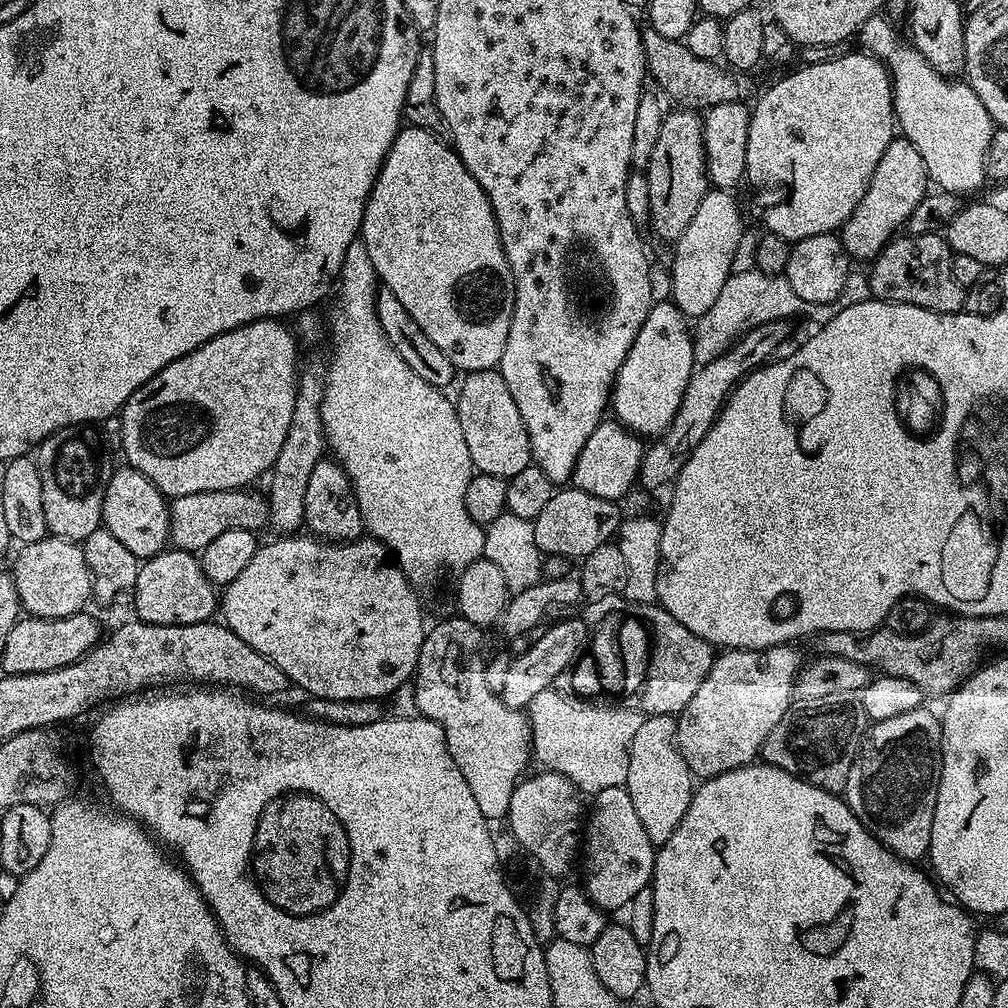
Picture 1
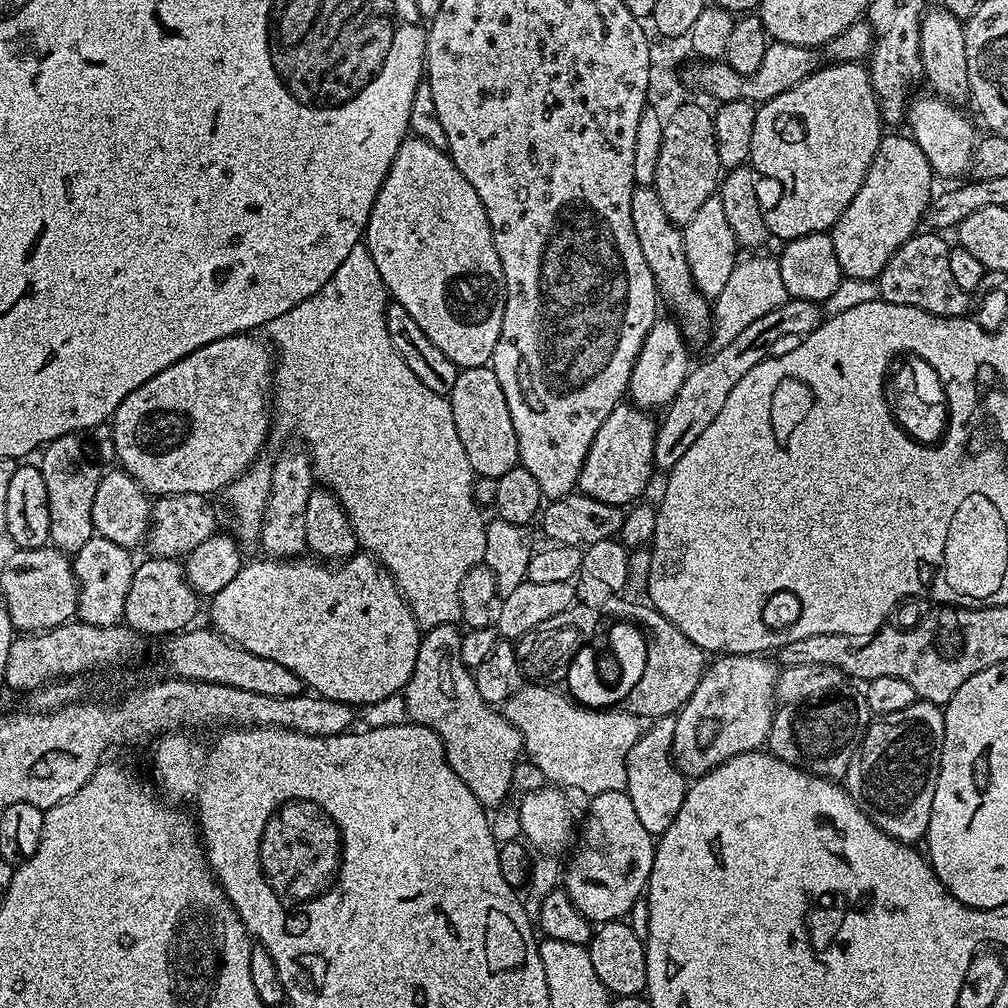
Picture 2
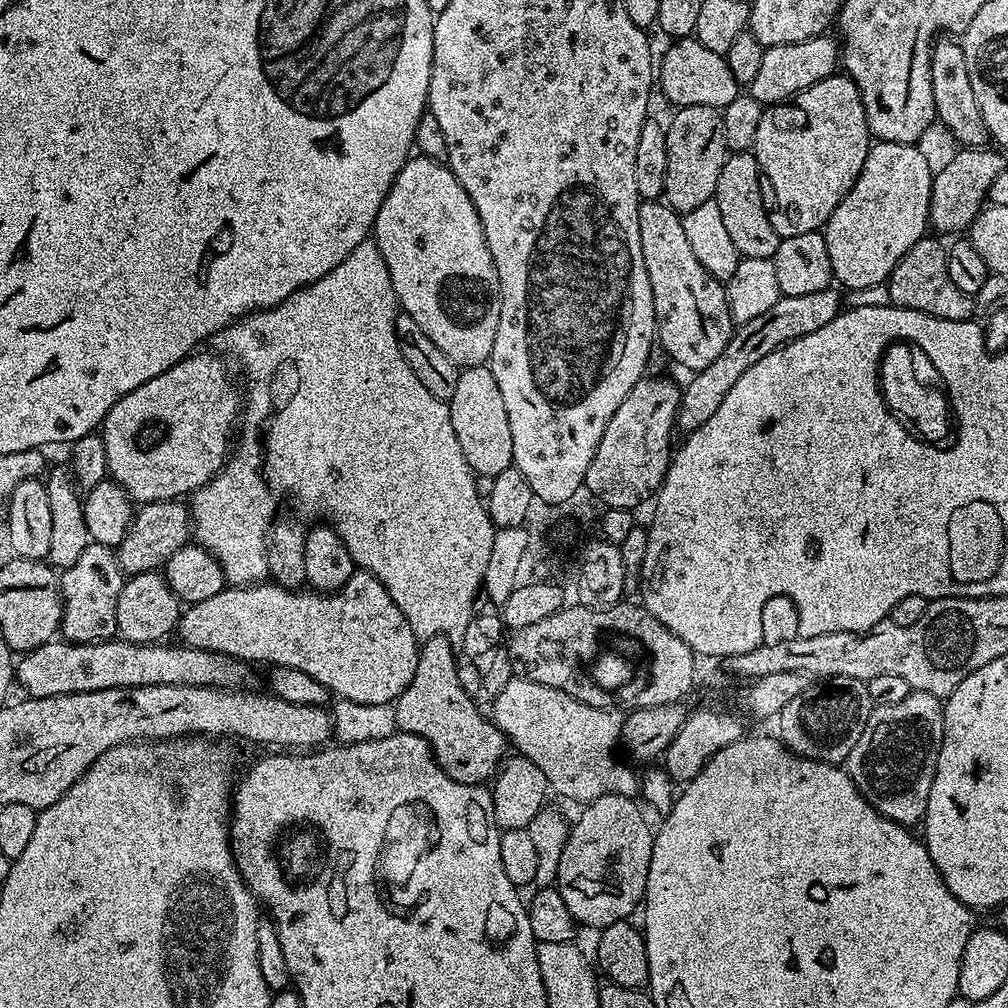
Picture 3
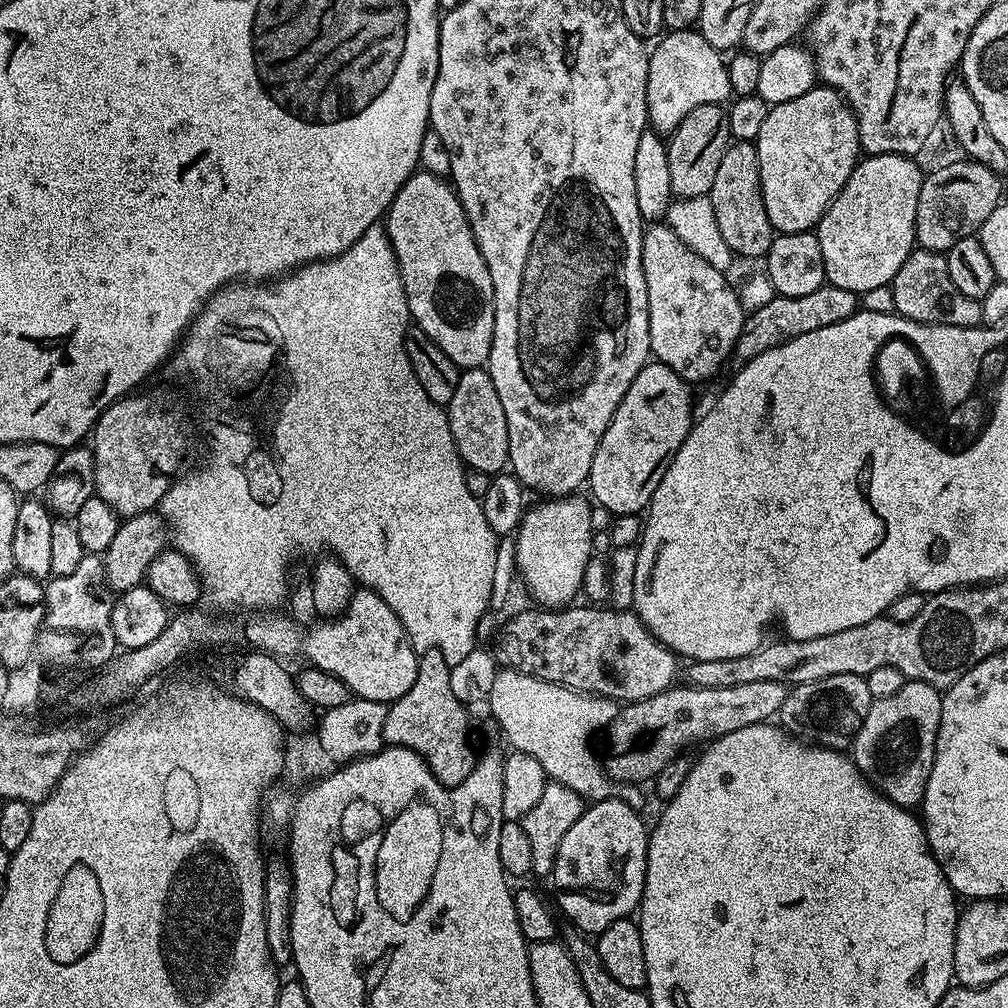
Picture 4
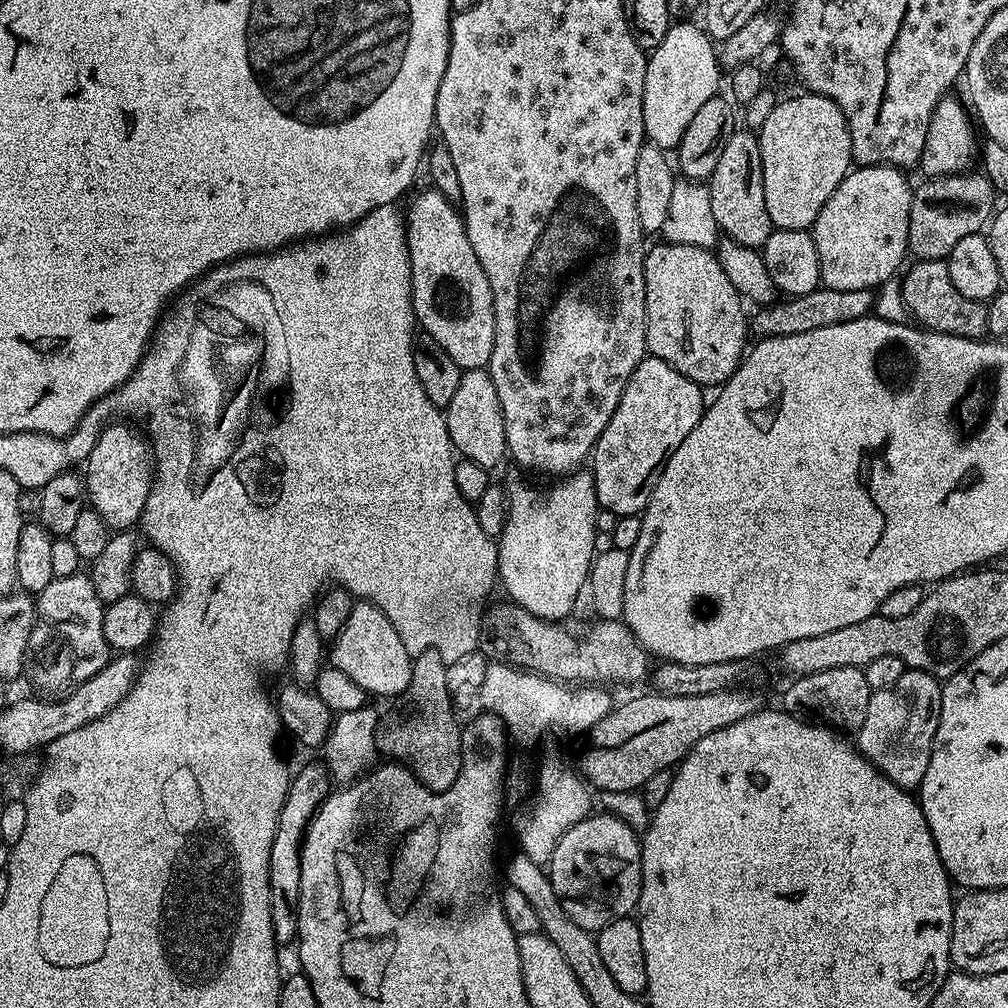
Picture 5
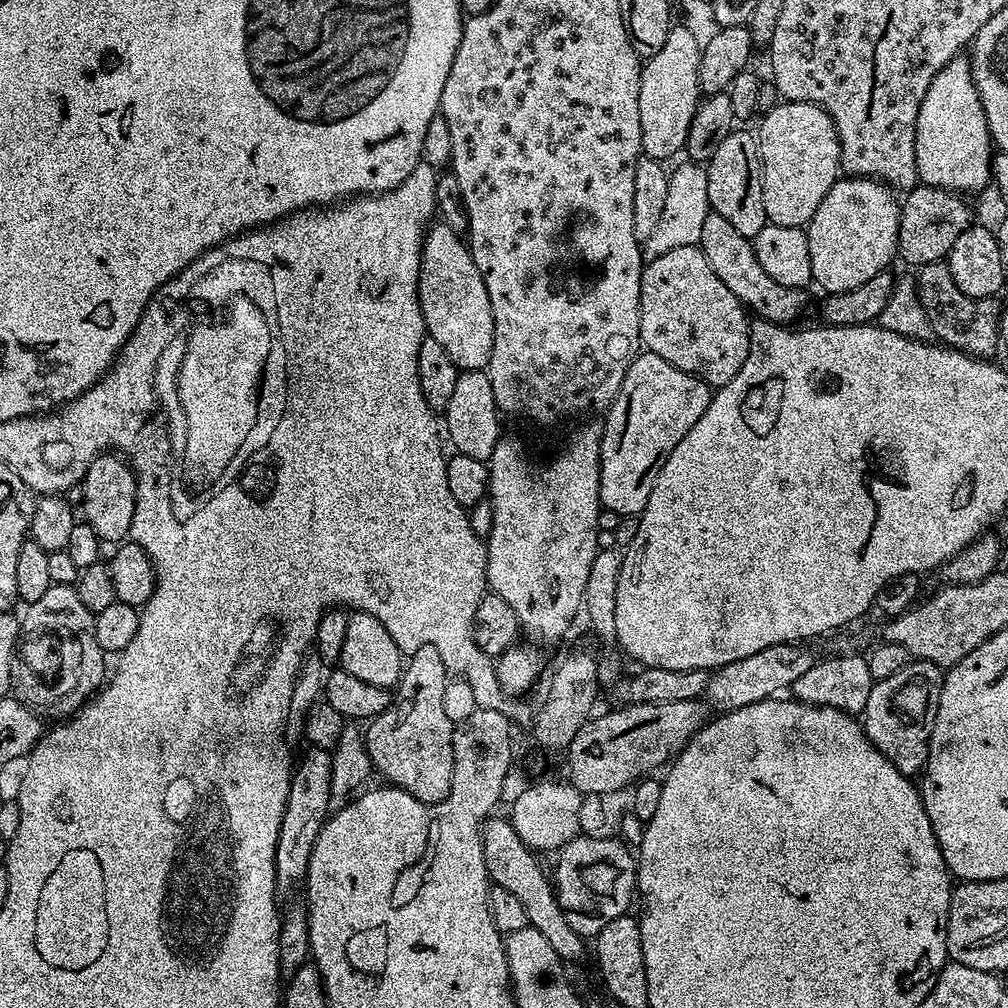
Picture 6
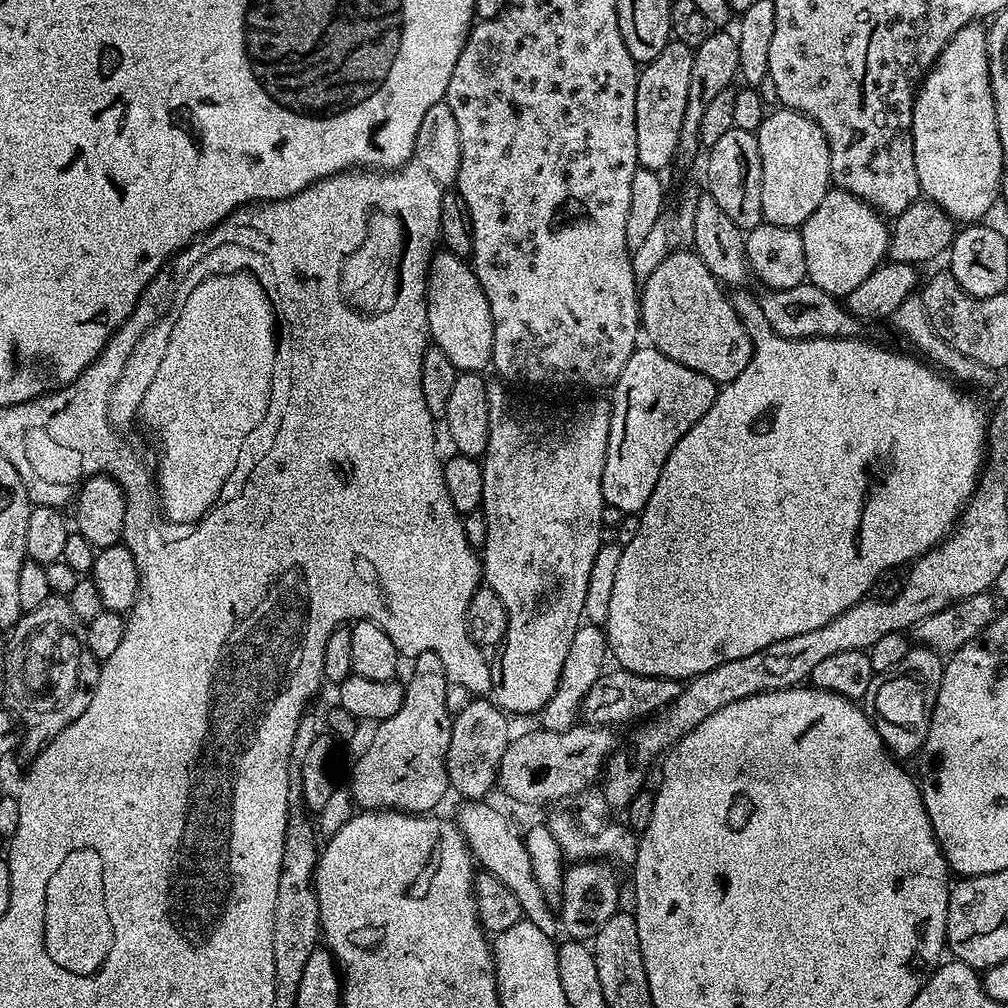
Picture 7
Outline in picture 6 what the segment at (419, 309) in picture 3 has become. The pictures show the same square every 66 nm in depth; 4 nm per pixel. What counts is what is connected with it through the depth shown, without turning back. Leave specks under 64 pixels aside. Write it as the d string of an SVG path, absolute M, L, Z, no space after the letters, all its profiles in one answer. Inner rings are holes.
M436 222L427 229L424 249L420 252L420 309L424 315L424 331L439 342L461 370L487 369L494 346L494 314L490 310L490 294L486 294L486 282L474 266L472 250L462 239L461 233L450 230L443 222Z

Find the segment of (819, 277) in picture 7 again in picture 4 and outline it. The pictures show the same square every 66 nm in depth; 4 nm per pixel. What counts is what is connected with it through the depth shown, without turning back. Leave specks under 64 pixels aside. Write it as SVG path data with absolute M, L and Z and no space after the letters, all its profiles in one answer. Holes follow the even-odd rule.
M896 154L867 155L857 161L846 186L832 200L831 206L824 212L815 229L822 246L827 283L860 296L866 291L887 286L892 282L894 275L916 246L918 195L921 193L924 177L923 170L916 163L918 162L913 157Z

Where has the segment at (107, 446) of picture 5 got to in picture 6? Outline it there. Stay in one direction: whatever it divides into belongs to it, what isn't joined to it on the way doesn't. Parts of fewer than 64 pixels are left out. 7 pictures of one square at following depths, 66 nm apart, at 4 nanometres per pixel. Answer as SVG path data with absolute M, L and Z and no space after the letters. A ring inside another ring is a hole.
M102 454L94 458L78 492L84 495L83 523L90 525L101 542L116 546L129 539L136 505L136 474L119 455Z

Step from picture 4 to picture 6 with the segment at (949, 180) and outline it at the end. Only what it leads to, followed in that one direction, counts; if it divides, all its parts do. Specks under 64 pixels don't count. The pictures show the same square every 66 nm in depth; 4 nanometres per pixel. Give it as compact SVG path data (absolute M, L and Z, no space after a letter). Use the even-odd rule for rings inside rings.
M920 184L907 193L908 196L902 200L902 211L900 213L900 241L899 241L899 259L904 259L905 265L923 266L925 264L935 264L943 261L950 249L954 246L958 234L962 230L972 227L974 217L972 217L972 208L967 204L963 195L948 192L944 188L935 188L929 184Z

